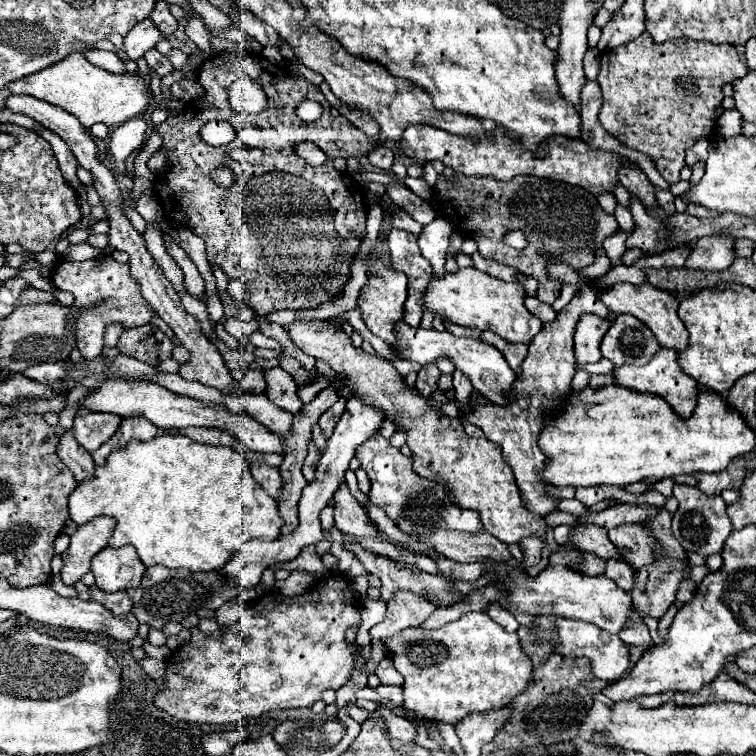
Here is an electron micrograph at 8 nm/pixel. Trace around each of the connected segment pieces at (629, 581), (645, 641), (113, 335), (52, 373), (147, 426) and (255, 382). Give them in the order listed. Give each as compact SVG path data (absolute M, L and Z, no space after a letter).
M608 560L604 576L614 580L620 588L624 588L624 592L630 592L634 588L634 568L622 560Z
M632 614L632 622L634 622L634 624L626 626L626 628L622 628L622 630L618 632L620 640L622 640L624 644L636 644L636 646L646 646L646 648L650 648L652 638L650 638L648 626L640 620L638 614Z
M114 322L114 324L108 324L108 326L106 326L106 332L104 332L106 346L114 346L114 344L116 344L116 340L120 338L120 334L122 334L122 332L124 332L122 324L118 324L118 322Z
M36 364L36 366L30 366L24 370L24 374L28 378L34 378L34 380L44 382L44 384L48 384L50 380L54 380L66 372L68 372L68 368L60 368L58 364Z
M126 416L126 418L122 418L122 424L120 424L118 432L108 442L104 442L92 454L92 458L94 458L96 464L104 464L104 460L108 458L110 452L120 450L130 440L146 442L146 440L152 440L156 434L158 434L158 428L152 422L148 422L144 416Z
M248 368L247 371L248 374L251 373L251 376L246 376L242 380L242 390L246 390L246 394L262 394L264 388L266 388L264 374L253 368Z

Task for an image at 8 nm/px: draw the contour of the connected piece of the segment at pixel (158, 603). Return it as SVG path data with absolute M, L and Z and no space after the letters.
M150 566L144 572L140 588L130 588L126 590L130 600L134 602L132 614L136 616L138 622L148 624L152 628L164 628L168 622L180 622L188 614L198 612L198 610L218 610L224 602L234 600L240 592L238 584L228 580L222 572L212 570L212 572L188 572L184 568L172 570L166 566Z

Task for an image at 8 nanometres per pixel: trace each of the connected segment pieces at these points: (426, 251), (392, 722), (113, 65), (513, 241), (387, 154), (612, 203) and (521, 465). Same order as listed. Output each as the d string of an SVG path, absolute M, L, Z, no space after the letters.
M436 218L432 224L424 226L422 232L418 234L418 246L420 252L430 260L434 268L434 278L442 276L444 270L444 256L450 246L450 236L454 232L454 224L446 218Z
M376 702L376 712L380 714L380 718L388 724L388 734L400 742L410 742L412 736L416 736L416 726L412 722L408 722L402 716L396 716L390 708L386 708L382 702Z
M90 48L88 52L84 52L84 56L86 56L88 62L92 62L100 68L106 68L108 72L124 72L124 64L114 52L104 52L104 50L98 50L98 48Z
M515 229L510 231L504 238L504 242L516 249L519 252L522 252L528 245L528 242L525 239L525 235L520 229Z
M378 146L374 148L370 154L368 154L368 162L380 170L390 170L392 166L392 160L394 160L394 154L390 148L386 146Z
M602 192L602 194L598 196L598 204L600 204L600 208L606 210L608 214L614 214L618 202L616 198L614 198L614 194L610 194L610 192Z
M584 286L572 298L572 302L556 316L556 320L544 324L542 332L530 342L530 352L524 360L524 370L508 394L510 402L504 406L498 406L494 402L476 404L472 406L470 416L466 416L470 424L476 424L482 428L484 436L490 442L496 442L502 448L502 456L514 472L516 484L526 498L526 506L540 516L546 516L552 510L556 510L556 502L558 502L556 498L546 494L548 484L540 484L540 480L536 480L536 468L544 464L544 454L540 452L540 448L536 448L536 432L540 432L540 414L544 416L544 408L548 408L548 404L556 404L556 400L564 400L564 396L572 392L570 382L576 372L572 338L576 332L576 322L580 320L582 314L588 314L588 312L598 316L610 314L608 306L600 304L596 286Z

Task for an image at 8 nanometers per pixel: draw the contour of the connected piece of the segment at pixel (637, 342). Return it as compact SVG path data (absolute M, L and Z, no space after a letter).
M628 314L616 316L614 324L610 326L610 330L602 338L602 356L608 358L610 362L614 362L614 366L648 364L648 360L656 354L656 350L660 350L660 344L656 340L656 336L652 334L652 330L646 324L642 324L640 320L636 320L634 316L628 316Z

